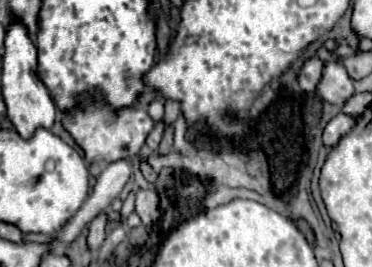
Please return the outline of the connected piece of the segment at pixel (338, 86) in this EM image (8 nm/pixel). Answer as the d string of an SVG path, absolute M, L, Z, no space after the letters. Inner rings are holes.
M338 61L326 63L322 81L318 83L318 95L324 101L328 101L332 105L338 105L338 107L342 107L354 95L352 79L348 77L342 63L338 63Z

